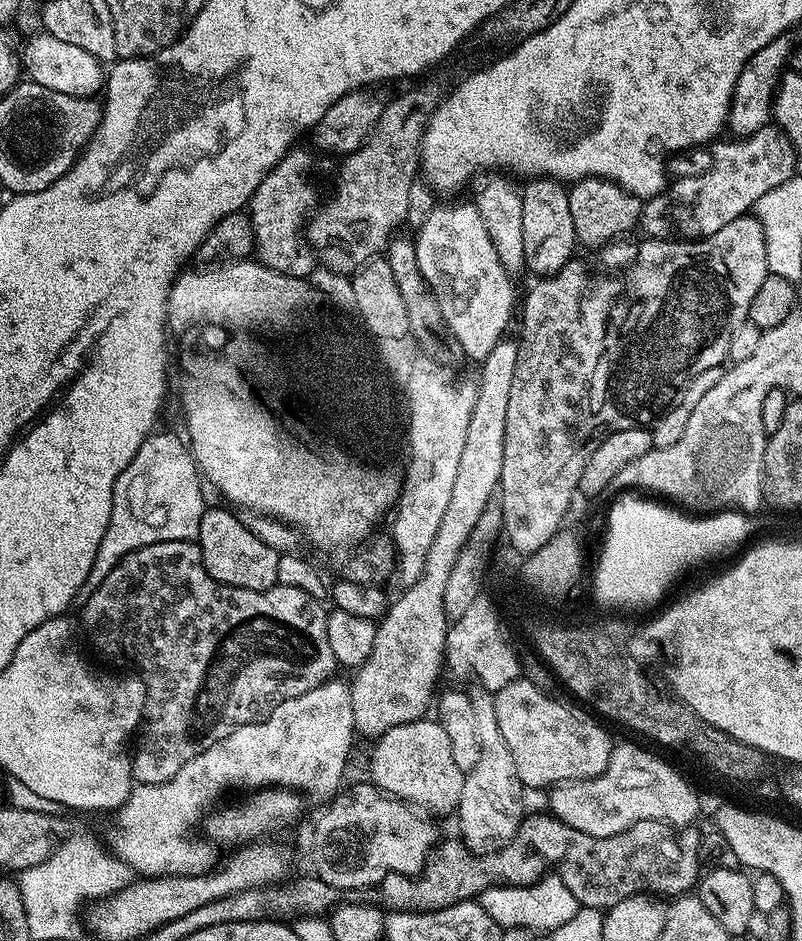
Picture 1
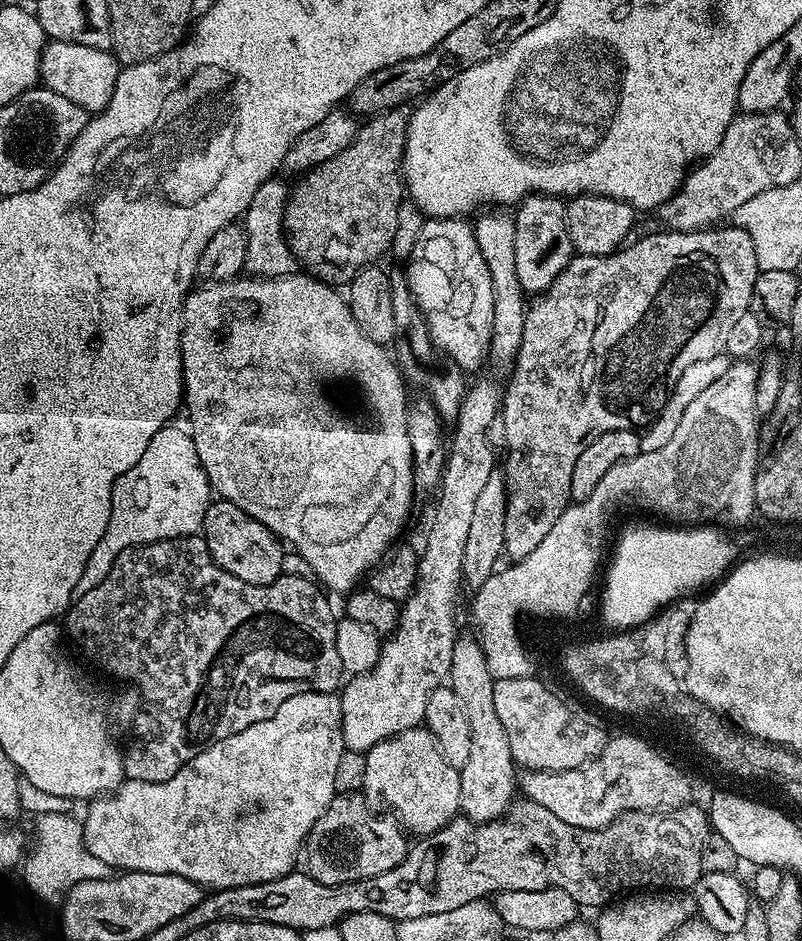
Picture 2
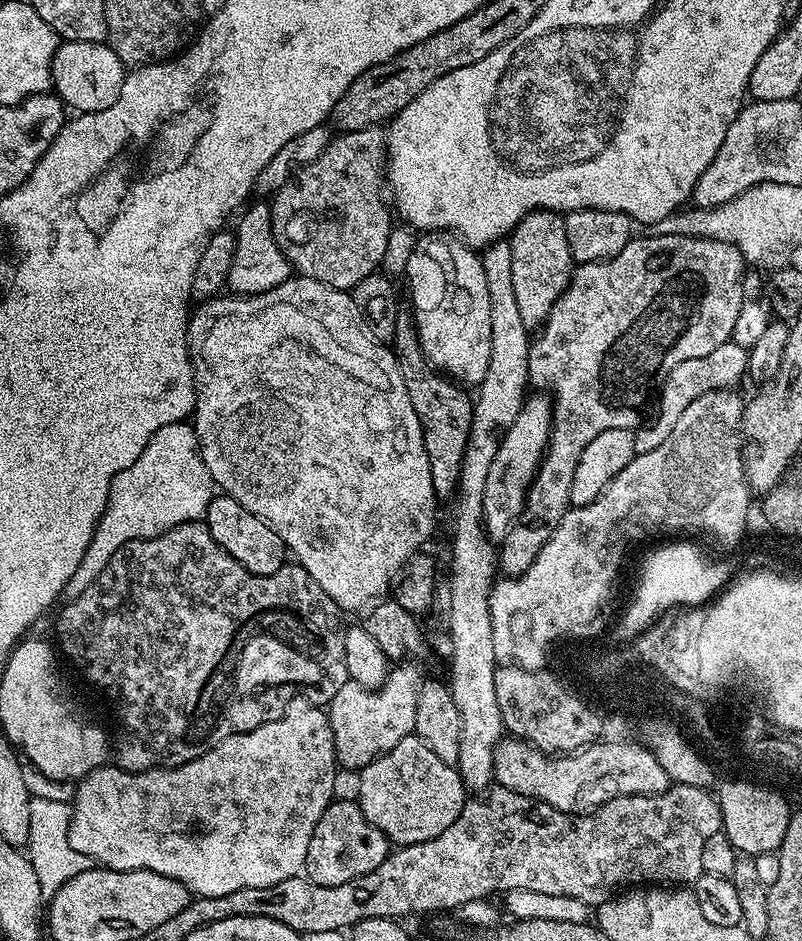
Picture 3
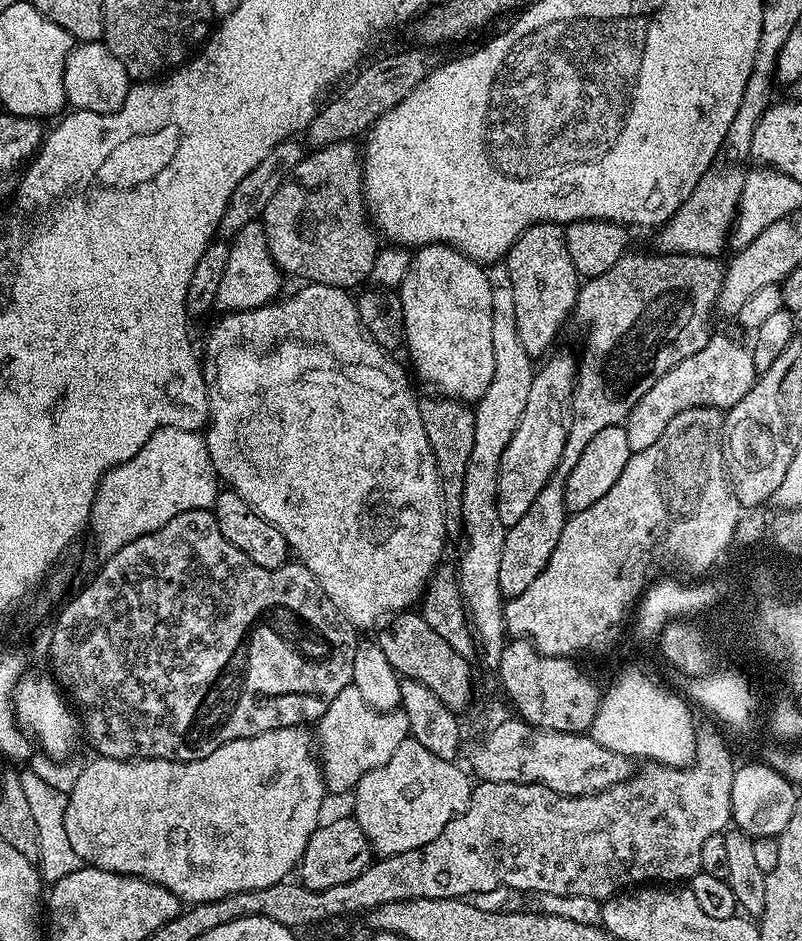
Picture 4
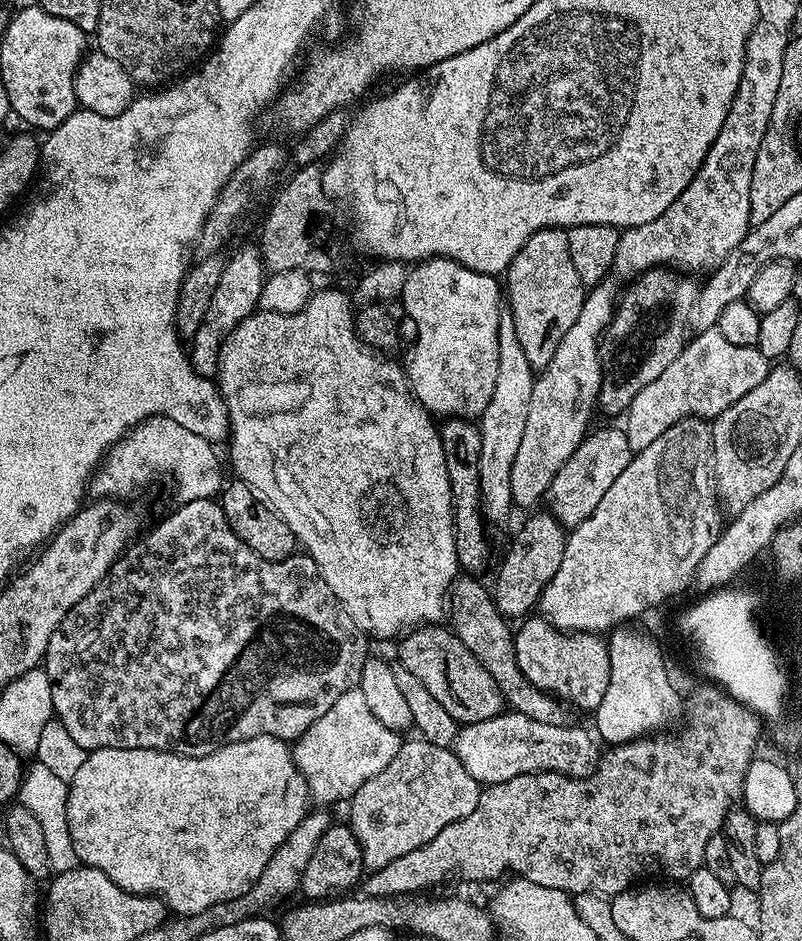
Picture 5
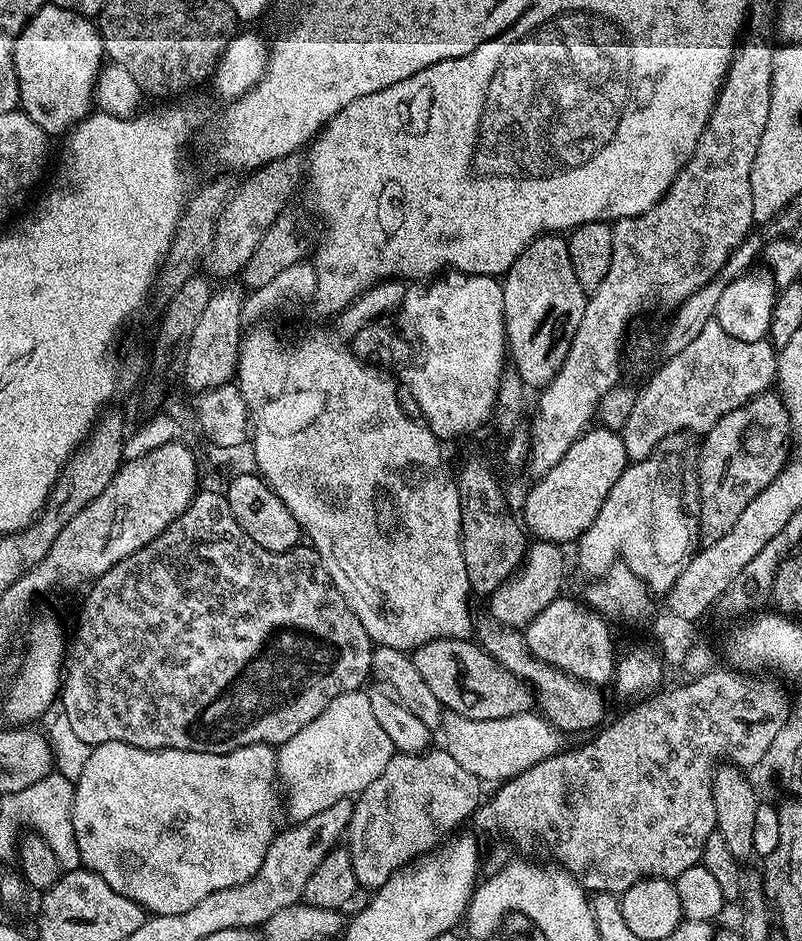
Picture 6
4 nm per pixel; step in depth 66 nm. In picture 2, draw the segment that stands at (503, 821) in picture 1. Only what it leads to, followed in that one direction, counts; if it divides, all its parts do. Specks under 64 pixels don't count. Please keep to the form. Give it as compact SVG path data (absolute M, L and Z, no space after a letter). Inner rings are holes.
M457 635L452 655L450 686L454 694L458 694L458 702L462 702L462 710L466 710L466 722L470 726L470 758L466 758L466 766L460 769L460 812L469 820L484 824L488 820L497 820L508 811L518 792L517 765L512 758L510 742L506 738L506 730L502 730L502 722L494 711L494 686L490 670L486 666L486 654L482 650L479 639L475 635Z

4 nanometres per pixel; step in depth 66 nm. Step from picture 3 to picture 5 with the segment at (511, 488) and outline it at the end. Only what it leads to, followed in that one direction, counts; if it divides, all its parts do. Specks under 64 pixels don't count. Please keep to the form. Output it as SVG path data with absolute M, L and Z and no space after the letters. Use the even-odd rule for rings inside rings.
M612 282L595 285L585 295L582 310L574 326L566 330L550 366L546 366L532 381L530 410L526 414L526 430L522 430L522 442L518 454L514 454L514 466L510 470L512 503L517 509L531 509L548 495L554 474L562 470L566 458L578 450L578 446L589 435L588 422L592 408L597 407L600 394L600 341L616 313L618 288Z

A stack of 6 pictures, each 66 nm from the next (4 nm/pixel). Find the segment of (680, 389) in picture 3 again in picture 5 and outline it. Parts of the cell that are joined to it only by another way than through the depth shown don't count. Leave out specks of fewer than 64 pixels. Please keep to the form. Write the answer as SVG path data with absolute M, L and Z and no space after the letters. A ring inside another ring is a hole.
M719 327L708 328L705 332L697 332L685 344L682 354L650 382L650 386L642 386L630 402L626 419L622 424L624 432L630 438L633 453L646 450L654 438L666 434L674 422L682 422L682 418L698 416L715 418L722 414L742 394L750 394L762 378L766 378L770 362L754 346L734 346L725 338Z

